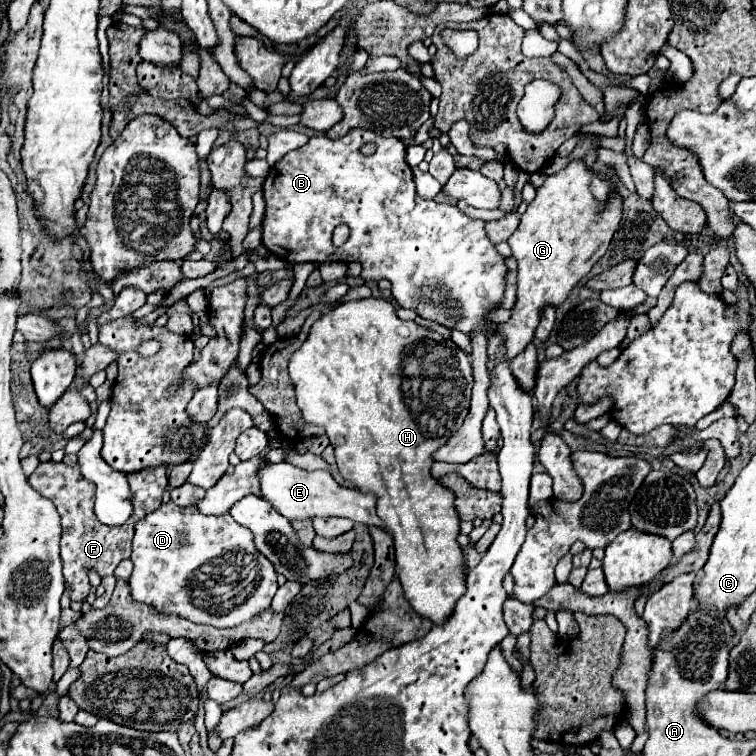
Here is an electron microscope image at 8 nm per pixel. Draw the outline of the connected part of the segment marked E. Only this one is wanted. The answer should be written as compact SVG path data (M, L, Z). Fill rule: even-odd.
M268 462L260 466L256 476L260 482L262 498L268 500L274 506L274 510L278 510L290 522L306 520L314 516L344 516L344 518L350 518L352 522L384 528L380 518L376 516L376 496L340 486L328 470L308 472L288 462L280 462L280 464Z

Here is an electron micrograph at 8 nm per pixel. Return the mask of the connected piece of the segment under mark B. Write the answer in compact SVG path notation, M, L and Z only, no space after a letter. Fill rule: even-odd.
M354 128L340 140L314 136L302 148L288 152L270 168L264 180L264 200L266 214L262 220L262 242L274 256L290 264L358 260L362 262L364 280L390 280L396 302L404 308L414 308L422 318L470 334L488 322L486 312L492 310L504 294L506 264L488 240L484 220L472 220L452 204L420 200L416 196L412 170L406 164L406 146L398 138L384 138L364 128ZM368 142L376 144L372 156L360 152ZM342 222L350 226L350 238L336 248L330 232Z

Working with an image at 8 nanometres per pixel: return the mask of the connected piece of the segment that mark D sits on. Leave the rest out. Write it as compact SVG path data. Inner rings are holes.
M168 502L168 504L162 504L160 510L152 512L152 514L146 514L140 522L136 522L136 534L134 534L134 540L132 540L132 562L134 562L134 570L132 570L132 576L130 576L130 590L132 590L132 598L136 602L142 602L142 604L148 604L152 608L156 608L158 612L162 614L180 614L182 618L188 618L196 624L210 624L210 626L216 626L216 628L230 628L230 626L238 626L240 622L248 622L250 618L254 618L256 614L264 612L266 608L270 608L270 602L278 590L278 582L276 582L276 570L274 566L270 564L270 560L266 556L262 556L260 552L256 554L256 546L252 542L252 532L240 524L234 522L234 518L230 514L222 514L222 516L204 516L200 514L194 506L176 506L174 502Z

